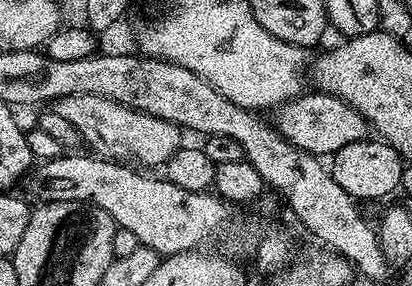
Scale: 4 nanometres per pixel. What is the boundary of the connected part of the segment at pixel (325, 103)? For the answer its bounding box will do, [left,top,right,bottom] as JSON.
[273,89,369,157]

